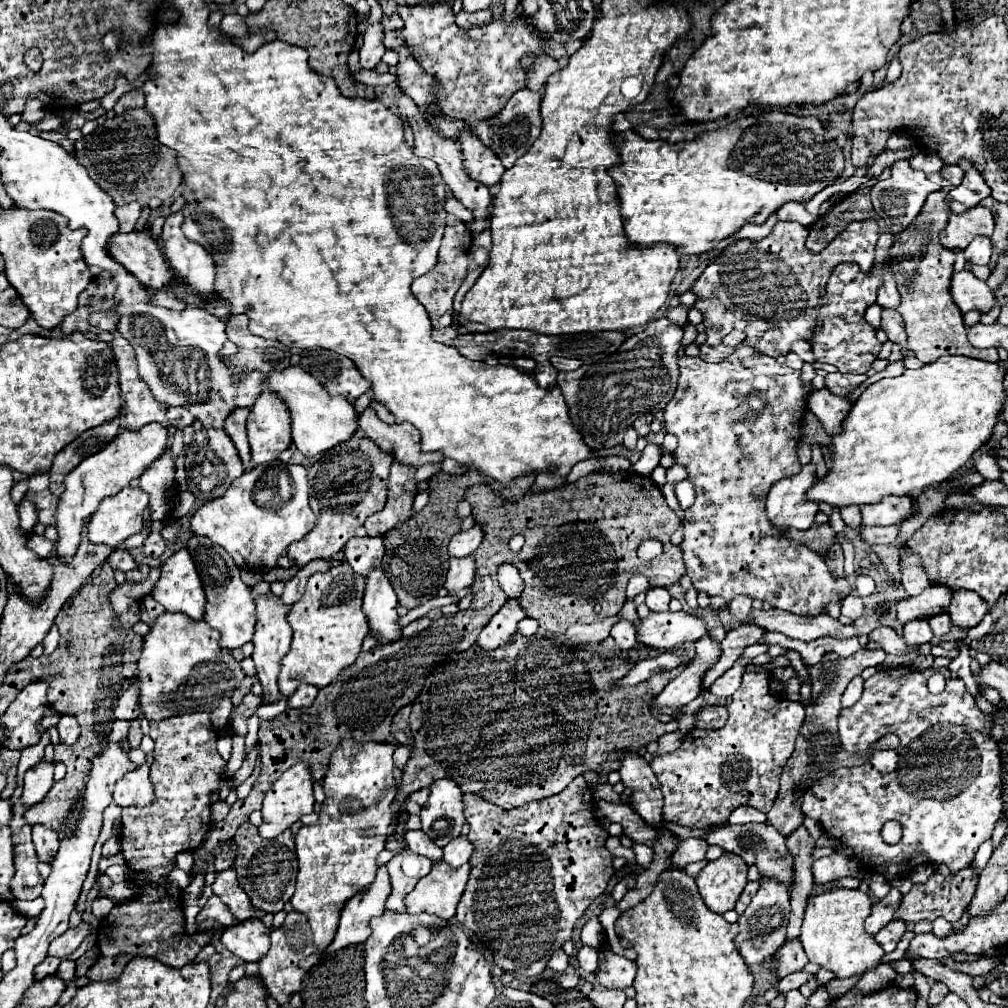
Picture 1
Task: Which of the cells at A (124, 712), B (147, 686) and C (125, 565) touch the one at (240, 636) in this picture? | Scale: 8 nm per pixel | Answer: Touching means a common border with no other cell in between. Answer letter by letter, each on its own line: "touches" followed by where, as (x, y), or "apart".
A: apart
B: touches (219, 636)
C: apart

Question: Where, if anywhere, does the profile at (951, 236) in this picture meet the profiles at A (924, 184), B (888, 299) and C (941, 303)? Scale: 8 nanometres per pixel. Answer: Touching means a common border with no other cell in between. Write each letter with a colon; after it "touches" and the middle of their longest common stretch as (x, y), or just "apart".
A: apart
B: apart
C: touches (940, 234)

